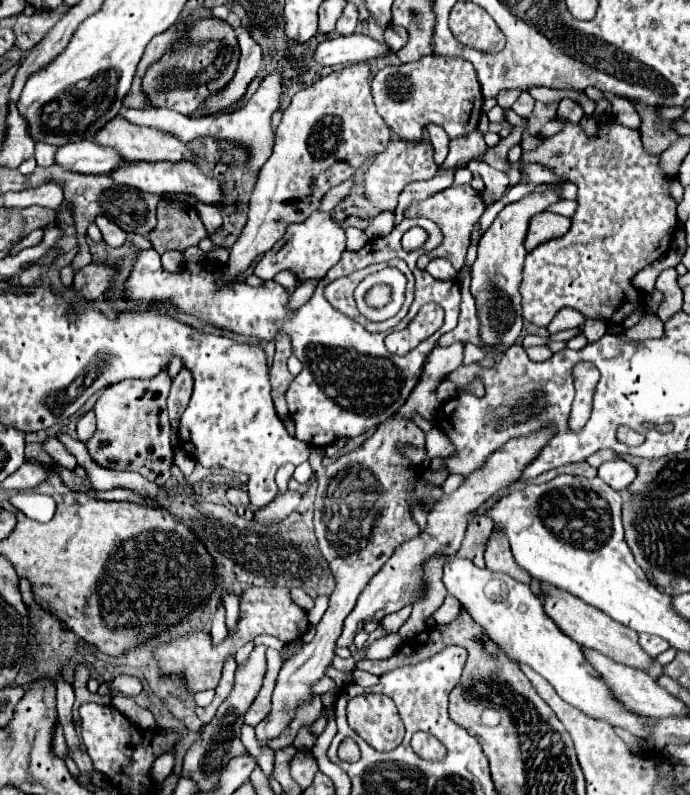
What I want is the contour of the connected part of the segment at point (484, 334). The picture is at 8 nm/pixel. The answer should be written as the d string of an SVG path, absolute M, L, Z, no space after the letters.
M547 191L543 195L531 193L525 195L521 201L507 205L497 219L493 221L491 229L481 237L479 241L479 253L471 267L471 293L477 303L477 317L479 317L479 339L485 353L505 353L511 345L517 343L521 329L523 329L523 315L521 315L521 295L519 295L519 283L521 283L521 271L525 261L525 233L527 233L527 221L539 213L545 211L551 203L559 201L559 193Z

